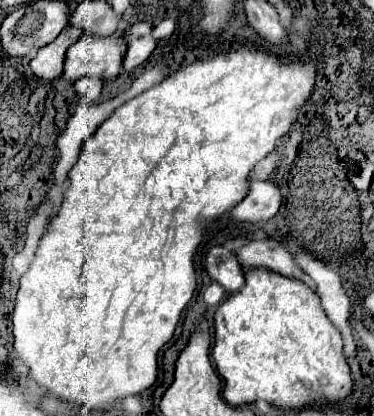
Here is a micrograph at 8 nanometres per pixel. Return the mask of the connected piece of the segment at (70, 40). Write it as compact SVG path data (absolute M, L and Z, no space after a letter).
M65 27L61 31L61 35L39 49L39 53L31 59L31 69L33 69L33 75L35 77L41 77L41 79L55 79L63 73L63 61L65 61L65 53L67 49L77 41L81 39L81 29L77 27Z

